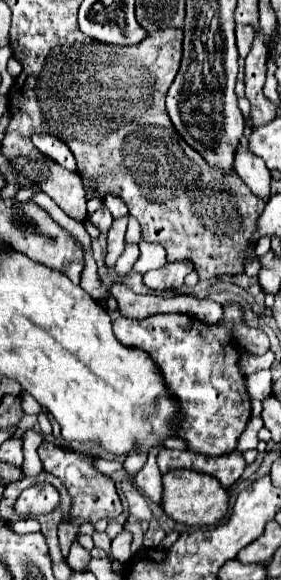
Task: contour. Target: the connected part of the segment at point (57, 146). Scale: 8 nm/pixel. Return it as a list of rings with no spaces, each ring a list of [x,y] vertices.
[[[33,135],[33,145],[39,147],[39,151],[43,151],[43,155],[49,155],[53,161],[59,161],[67,171],[71,171],[71,173],[77,171],[75,157],[61,139],[57,139],[53,135]]]

